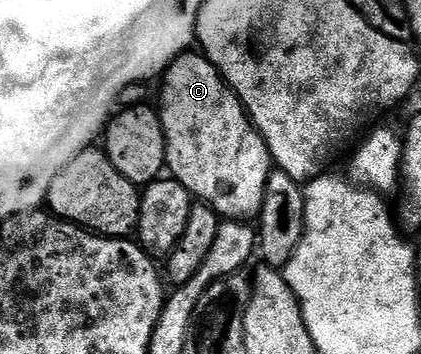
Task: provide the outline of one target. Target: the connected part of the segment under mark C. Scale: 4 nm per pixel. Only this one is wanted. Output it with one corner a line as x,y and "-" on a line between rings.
188,56
175,66
173,76
165,89
167,106
163,109
161,124
163,134
167,137
170,176
180,181
191,192
192,198
211,206
220,218
258,218
263,201
267,198
267,181
273,172
271,152
267,150
263,136
247,116
247,110
243,108
239,96
223,80
219,70
207,60
206,56
195,56

